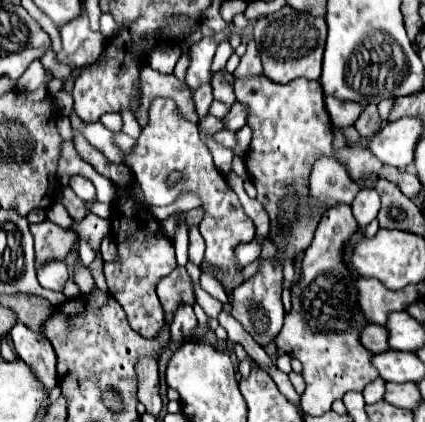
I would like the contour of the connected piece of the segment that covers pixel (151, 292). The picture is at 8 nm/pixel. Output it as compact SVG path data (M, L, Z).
M73 130L73 142L83 160L87 160L99 174L107 176L121 188L119 200L113 204L113 212L111 212L111 234L115 238L121 260L117 264L105 264L105 280L109 286L109 294L125 310L129 326L145 338L155 338L159 334L159 328L165 324L163 306L156 294L156 285L161 276L167 276L169 272L177 268L173 242L163 236L151 212L133 202L131 192L129 192L129 184L133 180L131 170L127 166L107 164L107 158L97 148L93 148L79 130Z

